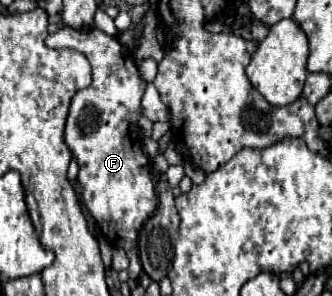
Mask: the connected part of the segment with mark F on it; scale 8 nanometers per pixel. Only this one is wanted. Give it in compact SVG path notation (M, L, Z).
M62 27L58 33L50 35L46 39L48 47L78 47L78 51L82 55L86 55L86 59L92 65L92 85L86 89L80 89L70 105L70 113L68 113L68 121L66 121L66 145L70 147L74 159L80 165L80 173L78 173L78 183L81 186L82 204L102 229L102 233L106 235L106 239L110 241L112 247L122 247L130 259L130 267L128 273L132 279L138 279L142 265L140 265L140 257L138 257L138 231L144 225L144 221L154 213L156 205L158 205L158 197L154 191L154 183L150 177L150 159L144 155L142 151L142 143L140 143L140 135L136 131L136 123L138 117L142 115L140 109L140 99L144 95L146 89L146 81L140 79L140 73L134 65L134 59L130 57L130 53L126 53L122 49L122 45L118 43L116 37L110 37L98 29L88 29L88 31L78 31L72 27Z

